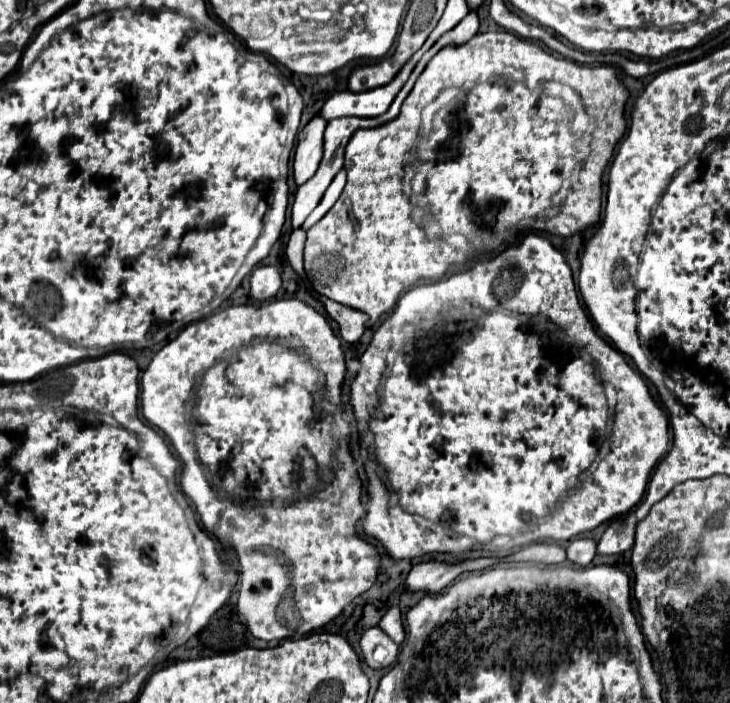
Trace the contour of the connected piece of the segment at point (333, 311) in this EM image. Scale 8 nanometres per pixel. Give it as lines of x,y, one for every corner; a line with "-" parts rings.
324,298
324,308
328,312
328,316
338,324
338,330
340,330
340,336
346,340
346,342
356,342
362,332
364,332
364,324
368,320
366,314
360,314
358,310
352,310
352,308
346,308
342,304
336,304
332,300
326,300

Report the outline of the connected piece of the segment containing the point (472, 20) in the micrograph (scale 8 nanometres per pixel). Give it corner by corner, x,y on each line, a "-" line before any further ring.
472,12
472,14
468,14
456,28
452,28
448,34
444,34
442,38
440,38
440,42
436,42
436,46
432,48
434,50
434,54
438,52
438,50
442,50
444,46
460,46
460,44
464,44
464,42
468,42
474,34
478,32
478,16
476,16
476,12

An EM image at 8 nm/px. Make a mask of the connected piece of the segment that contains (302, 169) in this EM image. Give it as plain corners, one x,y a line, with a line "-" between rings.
316,116
304,126
298,134
298,146
294,154
294,182
300,186
314,176
322,158
322,136
324,136
326,122
324,118

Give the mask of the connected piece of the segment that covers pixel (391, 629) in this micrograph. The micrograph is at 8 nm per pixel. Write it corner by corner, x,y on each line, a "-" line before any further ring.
392,606
380,620
378,624
396,644
402,644
404,642
404,626
402,626
402,618
400,618
400,610
396,606

